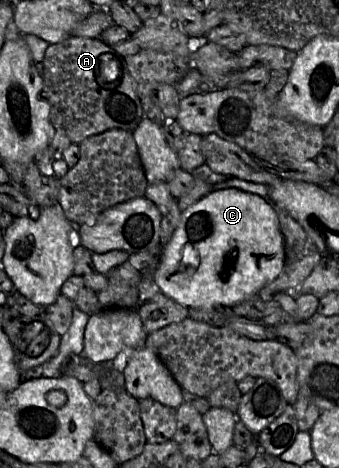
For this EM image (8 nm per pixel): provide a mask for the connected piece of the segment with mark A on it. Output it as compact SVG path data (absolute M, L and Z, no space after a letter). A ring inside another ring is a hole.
M71 35L61 42L49 44L42 63L42 79L45 97L50 107L50 122L55 130L63 130L72 143L79 144L89 136L111 129L133 132L145 117L142 102L129 73L125 57L99 38Z

